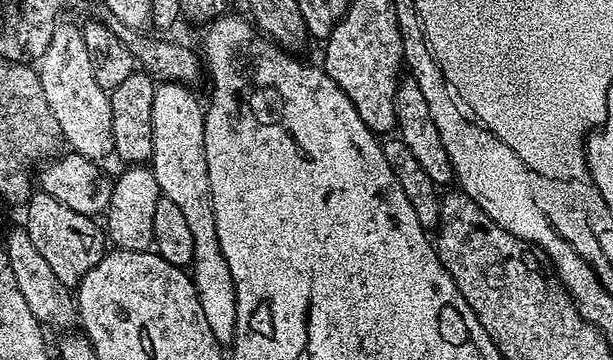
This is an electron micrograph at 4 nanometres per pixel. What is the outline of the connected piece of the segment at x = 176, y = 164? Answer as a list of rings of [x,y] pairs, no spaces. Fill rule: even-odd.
[[[159,82],[153,96],[153,152],[149,163],[151,171],[159,185],[160,195],[166,201],[177,204],[181,208],[181,216],[189,224],[189,232],[193,232],[193,256],[189,273],[197,288],[197,300],[201,300],[201,309],[205,311],[205,320],[212,330],[213,336],[221,344],[230,344],[235,338],[237,328],[237,300],[233,276],[229,272],[229,264],[225,264],[225,256],[221,252],[221,244],[217,240],[217,224],[213,220],[213,200],[209,192],[209,172],[205,164],[205,120],[203,119],[204,103],[195,99],[190,85],[181,82]]]

